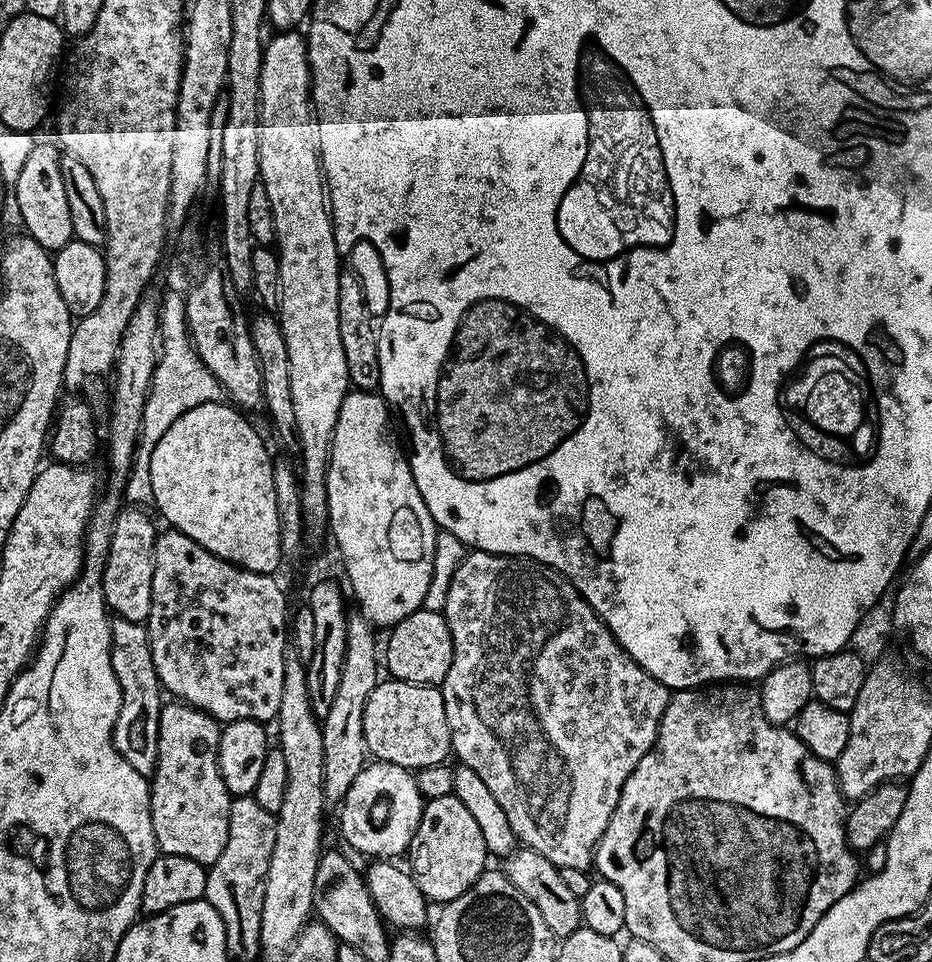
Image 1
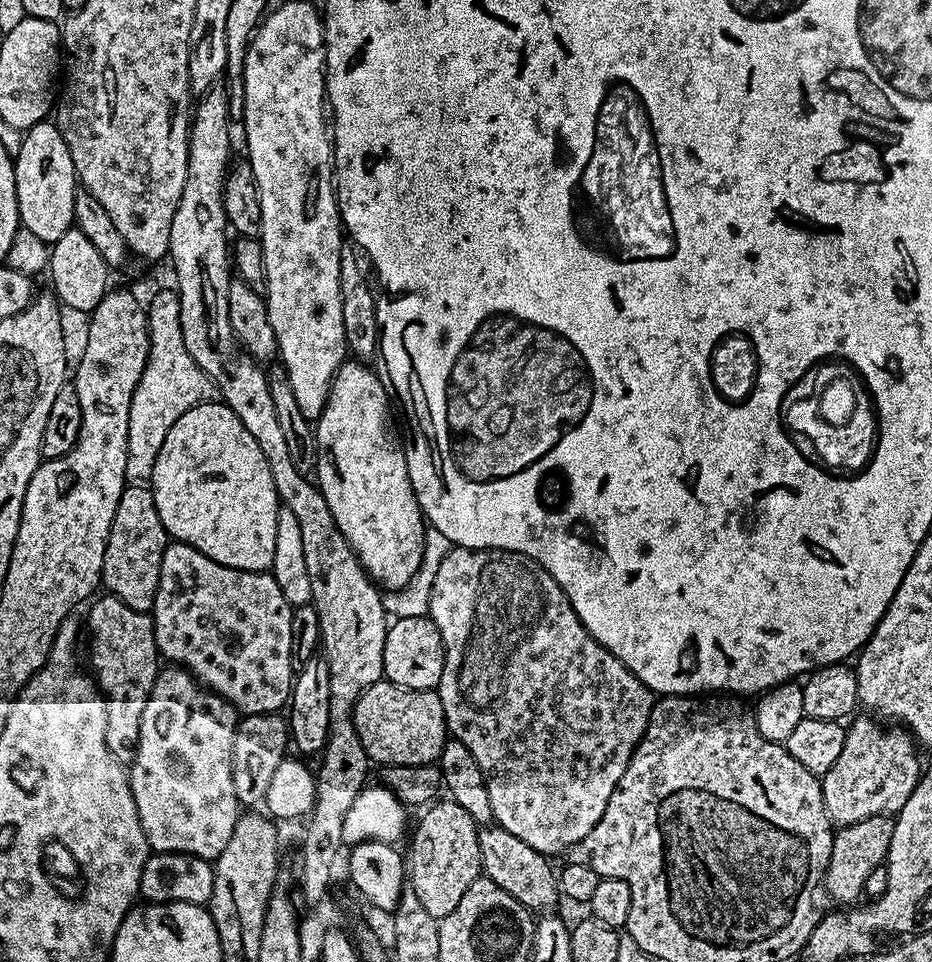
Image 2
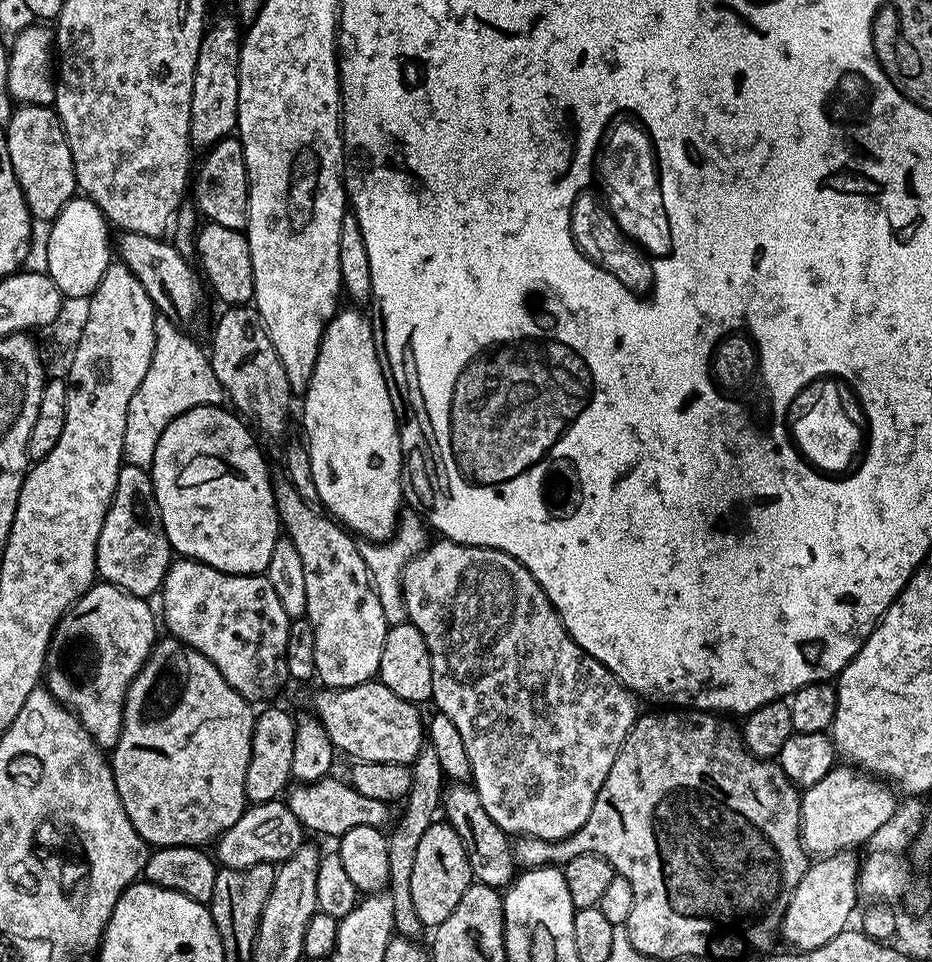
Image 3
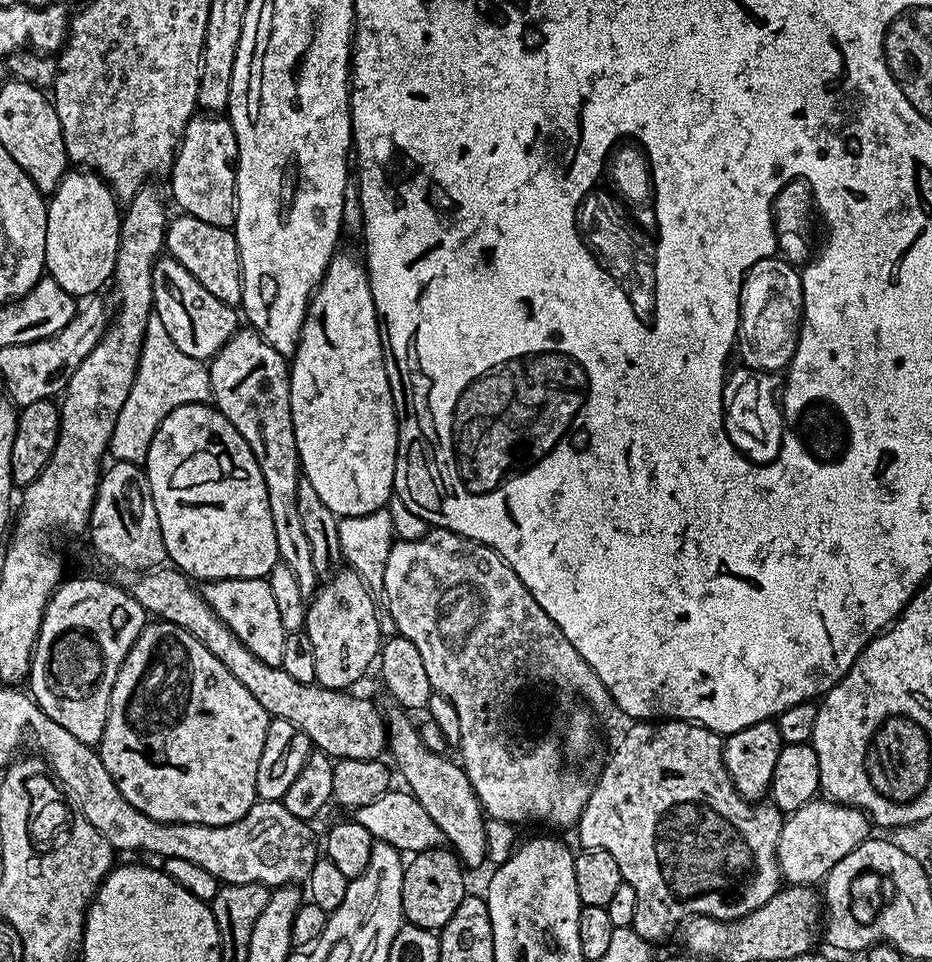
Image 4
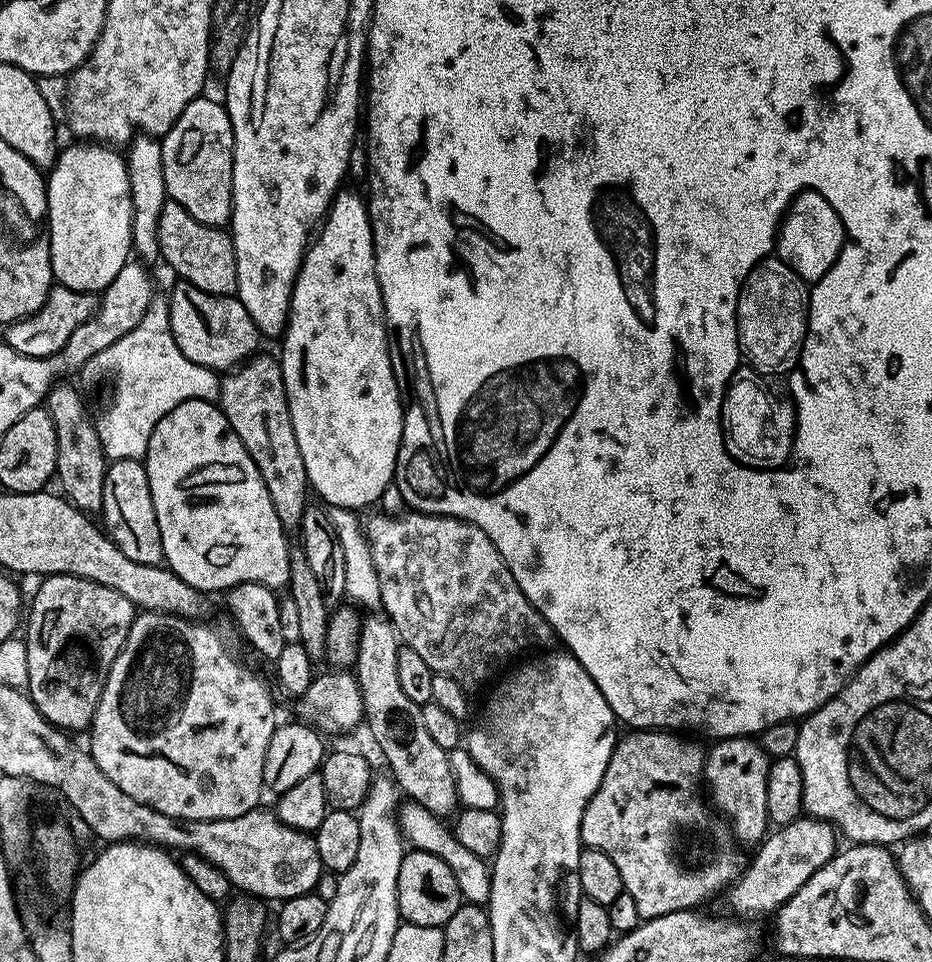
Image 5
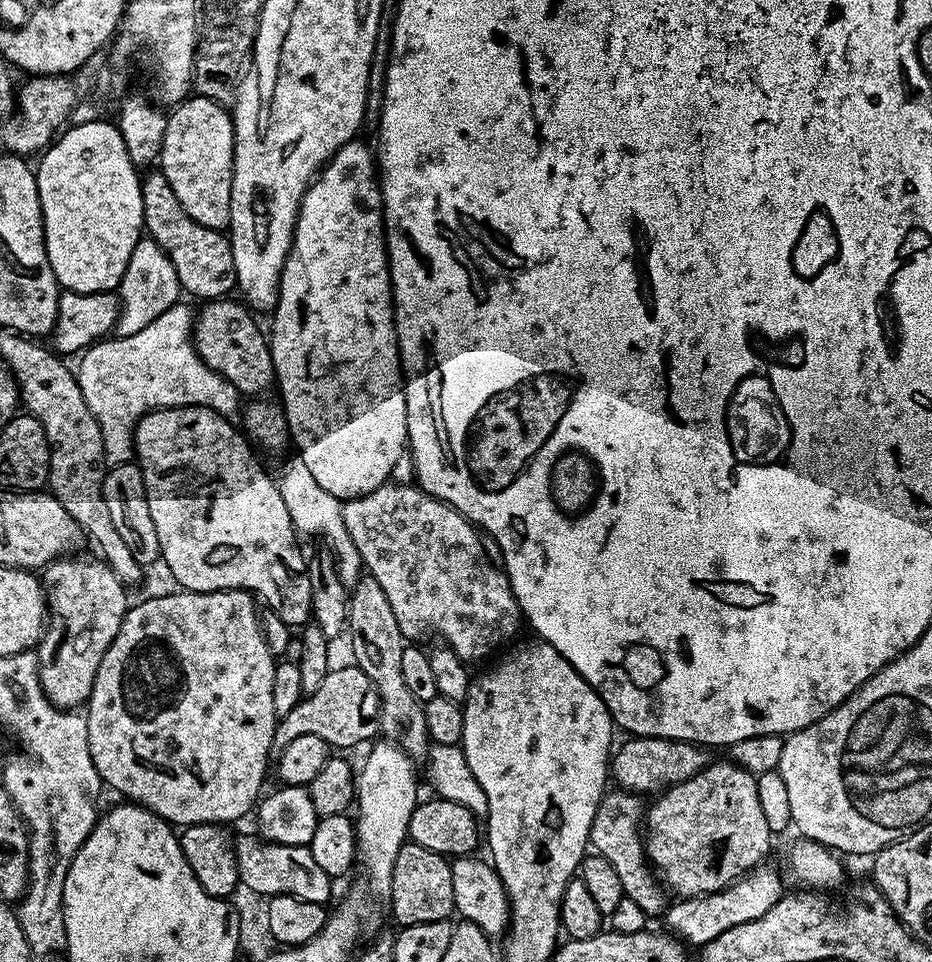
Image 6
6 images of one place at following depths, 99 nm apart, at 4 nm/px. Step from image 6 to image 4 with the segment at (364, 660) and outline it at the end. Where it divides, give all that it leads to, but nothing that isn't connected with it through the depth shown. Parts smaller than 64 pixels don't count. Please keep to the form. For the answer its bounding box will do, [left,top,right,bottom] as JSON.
[383,706,488,870]

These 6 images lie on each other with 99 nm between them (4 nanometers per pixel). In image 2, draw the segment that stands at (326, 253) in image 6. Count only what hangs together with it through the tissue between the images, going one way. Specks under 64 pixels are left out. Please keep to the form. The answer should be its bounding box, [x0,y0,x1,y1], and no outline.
[314,362,426,590]

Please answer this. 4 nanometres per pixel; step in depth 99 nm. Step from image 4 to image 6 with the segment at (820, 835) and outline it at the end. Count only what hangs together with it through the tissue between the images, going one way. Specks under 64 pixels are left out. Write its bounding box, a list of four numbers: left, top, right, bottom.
[663,866,786,946]

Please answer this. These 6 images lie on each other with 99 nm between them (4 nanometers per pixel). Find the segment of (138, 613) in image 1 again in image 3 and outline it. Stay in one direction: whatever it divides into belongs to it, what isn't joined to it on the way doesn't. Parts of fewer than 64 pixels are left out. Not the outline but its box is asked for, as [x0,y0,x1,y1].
[96,464,174,598]

